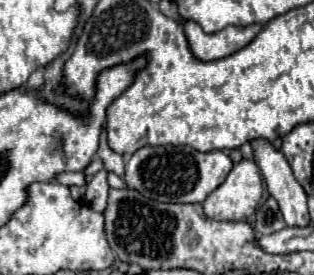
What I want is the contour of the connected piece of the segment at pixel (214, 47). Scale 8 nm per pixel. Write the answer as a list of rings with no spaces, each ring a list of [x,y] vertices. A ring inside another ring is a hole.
[[[187,20],[183,28],[185,28],[187,42],[191,46],[193,56],[201,62],[211,62],[211,60],[231,56],[233,52],[247,46],[247,42],[251,42],[263,26],[259,26],[259,24],[237,26],[237,28],[227,26],[215,34],[207,34],[207,32],[203,32],[203,28],[197,22]]]

